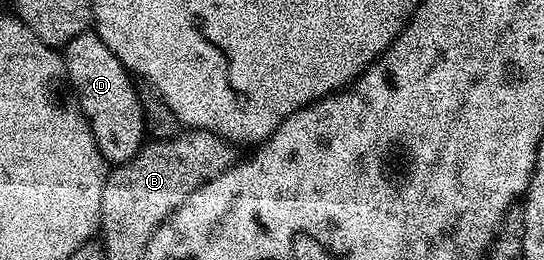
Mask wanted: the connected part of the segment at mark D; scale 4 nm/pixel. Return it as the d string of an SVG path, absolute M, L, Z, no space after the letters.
M95 32L75 36L75 40L63 48L63 57L67 82L69 78L77 93L76 105L89 121L95 144L99 144L99 152L105 157L106 163L131 160L145 145L147 131L137 87L129 71Z

